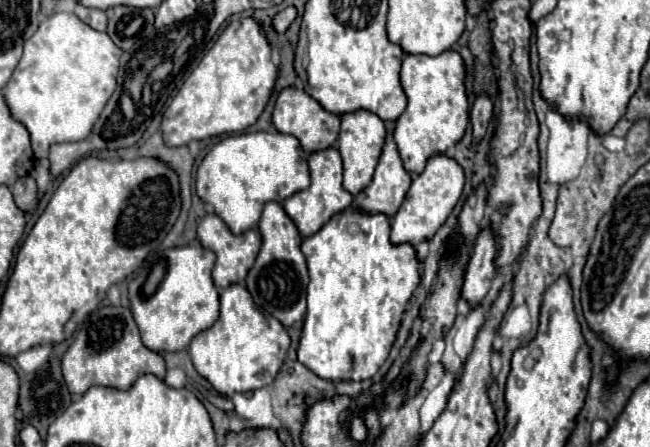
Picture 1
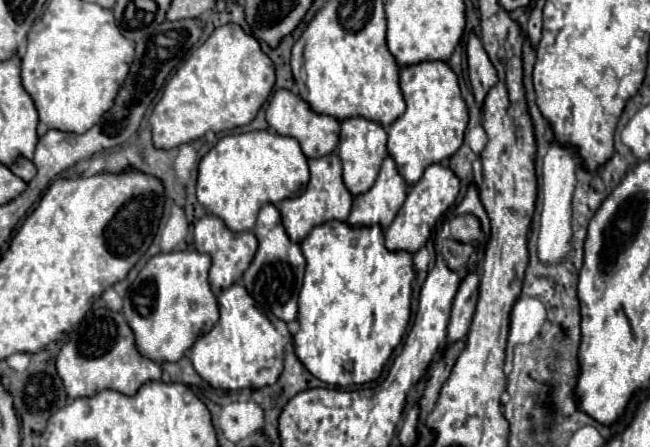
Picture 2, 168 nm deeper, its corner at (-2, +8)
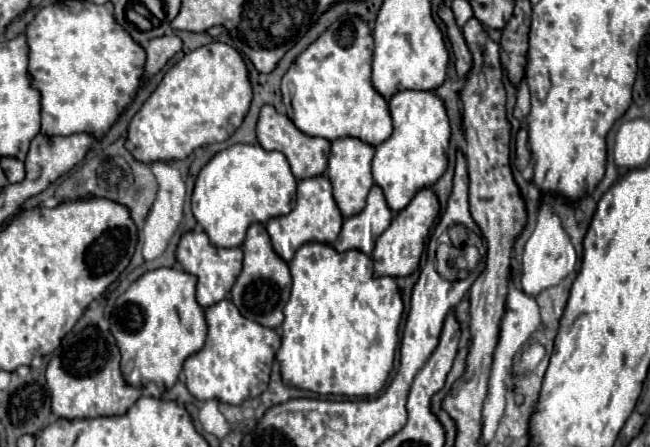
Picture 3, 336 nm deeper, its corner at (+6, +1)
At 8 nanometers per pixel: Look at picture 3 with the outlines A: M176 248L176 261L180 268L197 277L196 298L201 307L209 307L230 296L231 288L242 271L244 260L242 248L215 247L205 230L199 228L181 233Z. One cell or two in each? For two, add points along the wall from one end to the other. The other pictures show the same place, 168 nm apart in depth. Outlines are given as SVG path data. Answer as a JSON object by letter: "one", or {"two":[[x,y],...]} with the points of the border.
{"A":"one"}

